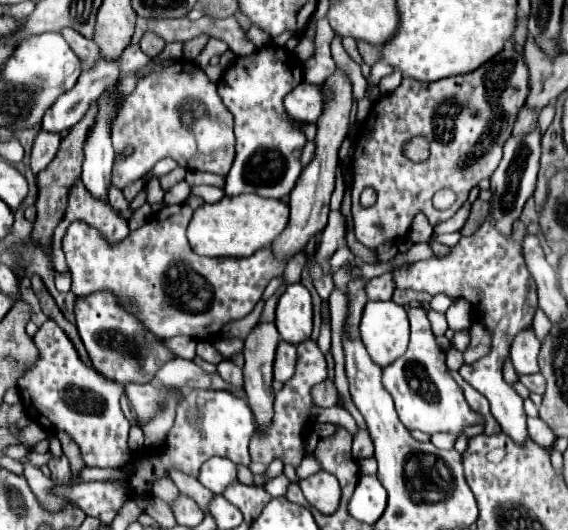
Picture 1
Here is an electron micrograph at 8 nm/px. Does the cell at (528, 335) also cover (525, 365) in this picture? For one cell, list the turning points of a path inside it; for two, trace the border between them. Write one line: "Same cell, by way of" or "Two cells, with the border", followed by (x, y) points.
Same cell, by way of (528, 351), (519, 358)

